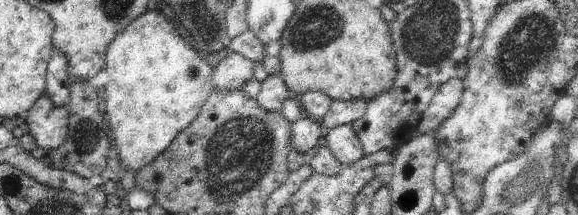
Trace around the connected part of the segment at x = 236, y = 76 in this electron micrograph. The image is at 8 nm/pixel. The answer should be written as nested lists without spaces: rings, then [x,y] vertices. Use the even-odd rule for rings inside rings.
[[[233,52],[214,63],[212,81],[214,90],[240,90],[254,75],[254,62]]]

